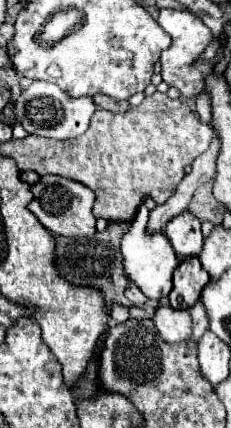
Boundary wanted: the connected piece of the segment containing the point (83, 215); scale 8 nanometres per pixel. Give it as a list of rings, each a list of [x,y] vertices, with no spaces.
[[[42,176],[40,182],[32,186],[32,194],[34,194],[34,200],[28,206],[30,212],[54,236],[80,238],[80,236],[96,234],[96,218],[92,216],[94,192],[84,184],[80,184],[78,180],[68,180],[64,176]]]

